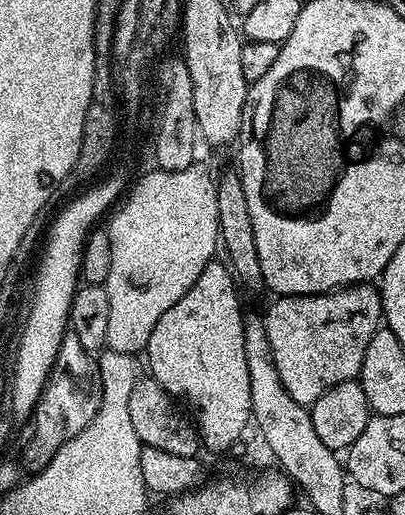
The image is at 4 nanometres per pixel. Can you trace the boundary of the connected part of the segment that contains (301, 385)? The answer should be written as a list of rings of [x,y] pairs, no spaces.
[[[370,283],[316,295],[279,296],[264,316],[280,381],[292,399],[307,407],[332,386],[359,376],[368,339],[384,321],[382,294]]]

